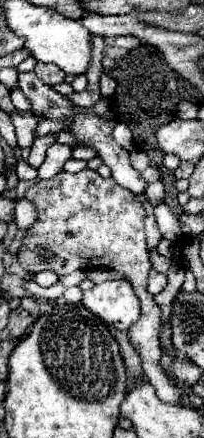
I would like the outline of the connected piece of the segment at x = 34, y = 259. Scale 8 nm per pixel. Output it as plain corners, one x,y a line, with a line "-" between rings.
83,169
81,173
61,171
51,179
35,183
27,195
37,205
37,221
27,231
23,245
17,253
23,269
39,273
45,269
55,271
57,275
69,275
75,269
111,269
129,277
129,283
135,295
141,299
141,319
129,331
129,341
141,357
145,375
157,391
157,397
165,403
185,405
181,391
167,381
161,371
161,347
159,347
159,327
161,327
161,309
155,303
153,295
147,291
147,275
151,269
147,257
147,243
143,231
145,209
135,199
131,191
117,187
113,179
103,179
97,171

